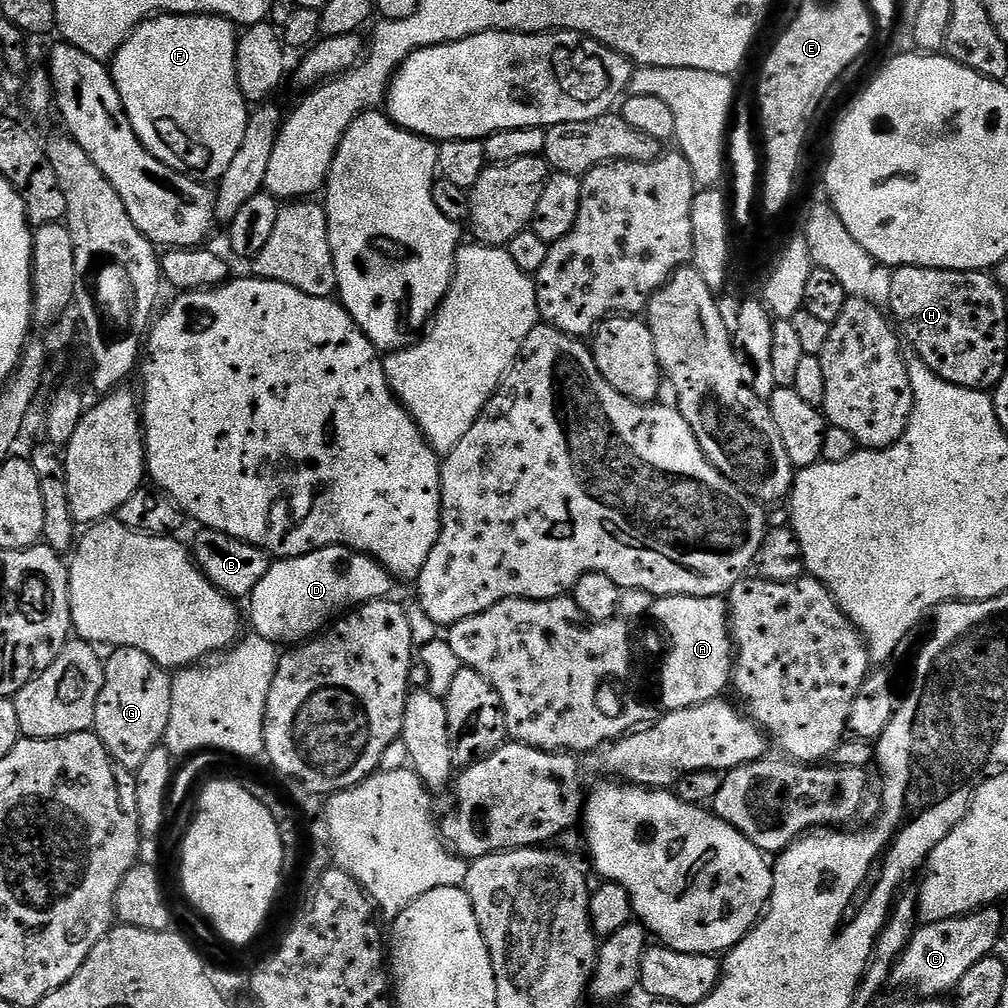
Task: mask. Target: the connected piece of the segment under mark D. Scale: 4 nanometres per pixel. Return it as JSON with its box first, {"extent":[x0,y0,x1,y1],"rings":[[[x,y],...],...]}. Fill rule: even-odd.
{"extent":[250,544,394,646],"rings":[[[337,544],[322,550],[314,550],[305,556],[277,559],[269,563],[262,582],[258,582],[250,597],[252,624],[256,627],[253,628],[255,635],[271,640],[277,646],[295,646],[315,637],[329,621],[339,617],[345,610],[371,600],[385,599],[391,593],[388,591],[391,590],[392,584],[394,585],[393,577],[388,575],[387,570],[374,557]]]}

